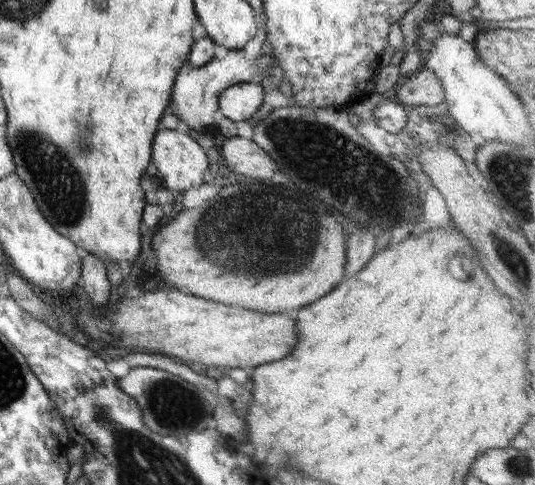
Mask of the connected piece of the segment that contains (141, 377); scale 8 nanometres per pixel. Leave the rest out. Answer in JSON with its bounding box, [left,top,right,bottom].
[117,367,215,436]

